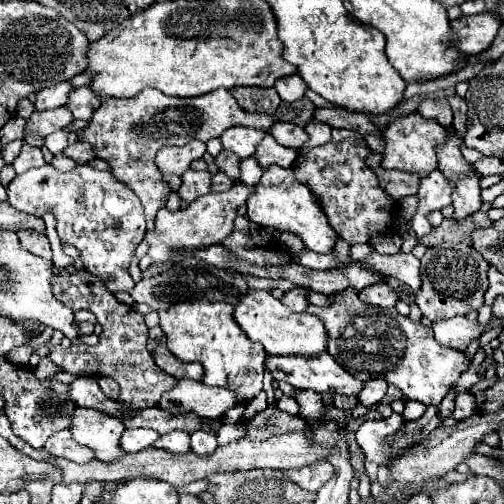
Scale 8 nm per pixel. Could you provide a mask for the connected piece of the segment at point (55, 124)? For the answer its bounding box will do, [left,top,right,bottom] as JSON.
[25,107,75,137]

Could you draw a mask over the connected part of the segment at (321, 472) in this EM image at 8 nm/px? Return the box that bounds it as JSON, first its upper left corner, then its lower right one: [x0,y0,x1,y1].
[285,461,335,491]

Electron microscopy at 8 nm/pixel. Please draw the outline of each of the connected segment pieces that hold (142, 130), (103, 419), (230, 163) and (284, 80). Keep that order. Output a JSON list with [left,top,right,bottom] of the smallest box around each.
[[79,89,281,229],[71,409,125,461],[215,149,241,181],[275,73,307,103]]

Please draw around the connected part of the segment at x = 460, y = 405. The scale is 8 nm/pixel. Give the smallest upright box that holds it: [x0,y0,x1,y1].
[453,391,479,419]

